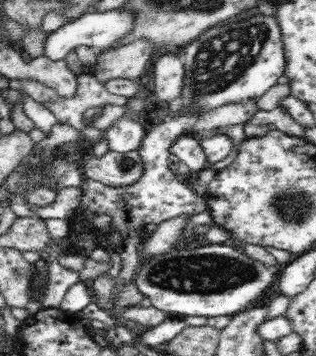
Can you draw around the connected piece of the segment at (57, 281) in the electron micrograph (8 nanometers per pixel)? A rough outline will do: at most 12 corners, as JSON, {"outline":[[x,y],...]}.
{"outline":[[63,240],[42,258],[50,264],[45,308],[60,308],[71,285],[80,282],[77,271],[64,269],[57,259]]}

